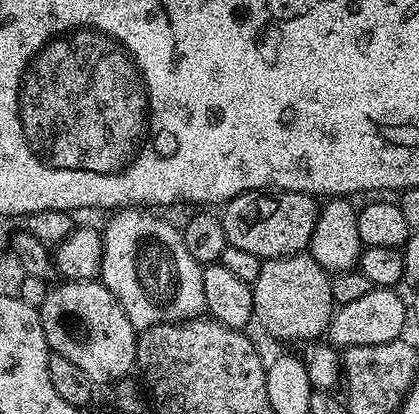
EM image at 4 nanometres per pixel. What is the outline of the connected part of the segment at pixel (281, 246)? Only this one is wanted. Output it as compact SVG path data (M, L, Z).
M243 192L237 198L227 201L222 209L225 238L230 247L249 250L249 254L257 254L262 261L306 252L311 247L313 226L317 226L320 207L316 197L304 192Z

